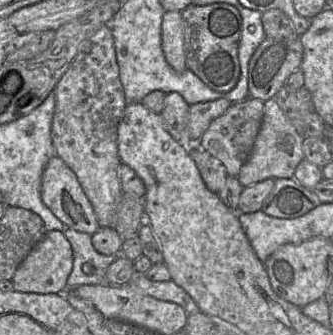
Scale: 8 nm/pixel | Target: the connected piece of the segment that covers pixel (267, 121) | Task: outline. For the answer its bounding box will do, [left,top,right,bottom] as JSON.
[237,99,304,187]

